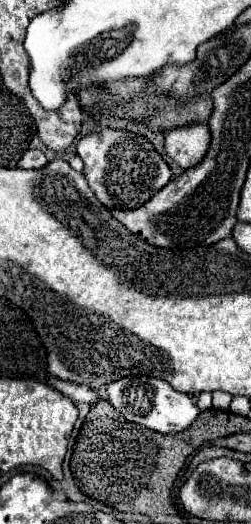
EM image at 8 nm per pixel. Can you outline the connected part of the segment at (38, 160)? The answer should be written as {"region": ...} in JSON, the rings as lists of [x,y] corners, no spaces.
{"region":[[[29,149],[29,151],[23,155],[23,159],[19,161],[19,167],[21,167],[21,169],[41,169],[41,167],[45,167],[45,163],[47,163],[47,159],[45,159],[45,155],[43,155],[41,151]]]}

